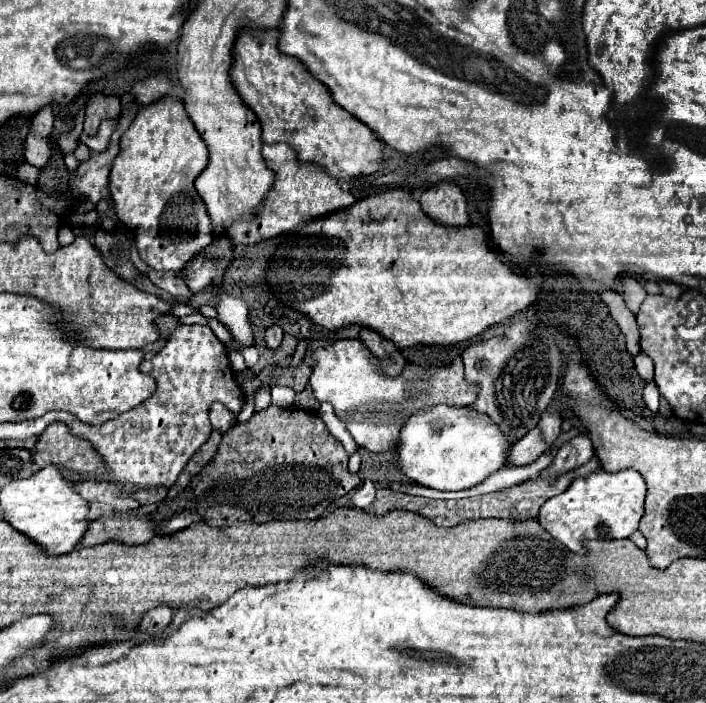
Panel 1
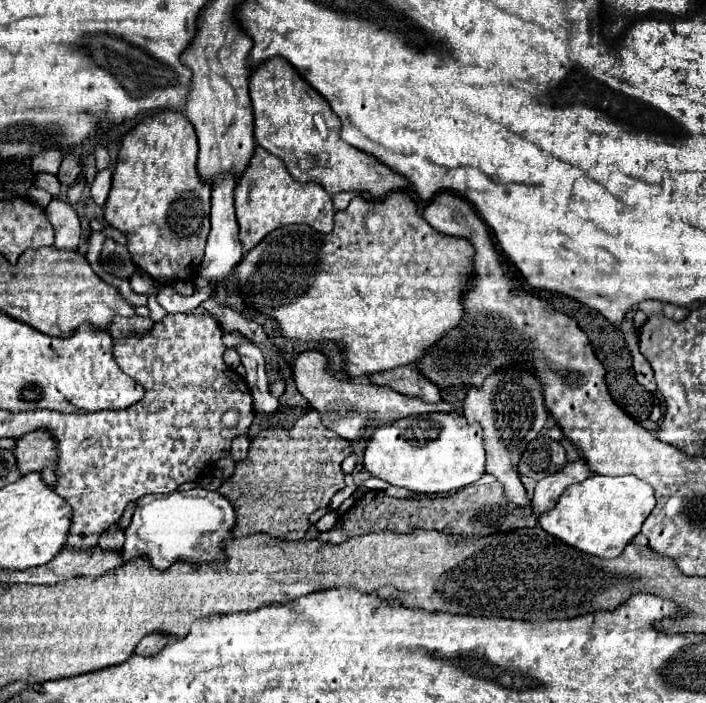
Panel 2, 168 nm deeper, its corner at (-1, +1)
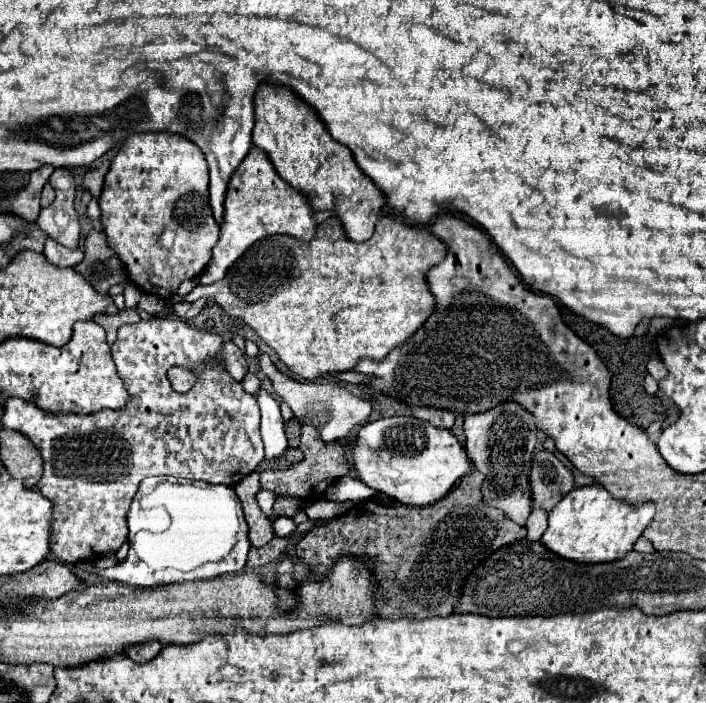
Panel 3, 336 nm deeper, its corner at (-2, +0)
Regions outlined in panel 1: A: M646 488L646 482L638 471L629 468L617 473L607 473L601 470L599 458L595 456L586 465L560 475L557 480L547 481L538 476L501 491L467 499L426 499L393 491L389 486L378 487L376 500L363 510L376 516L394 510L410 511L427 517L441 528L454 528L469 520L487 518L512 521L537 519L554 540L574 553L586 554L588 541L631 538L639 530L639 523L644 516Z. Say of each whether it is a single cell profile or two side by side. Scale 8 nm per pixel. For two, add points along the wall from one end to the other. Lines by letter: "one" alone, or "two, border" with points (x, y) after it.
A: two, border (600, 470), (577, 476), (563, 491), (548, 498), (538, 509), (537, 518)

